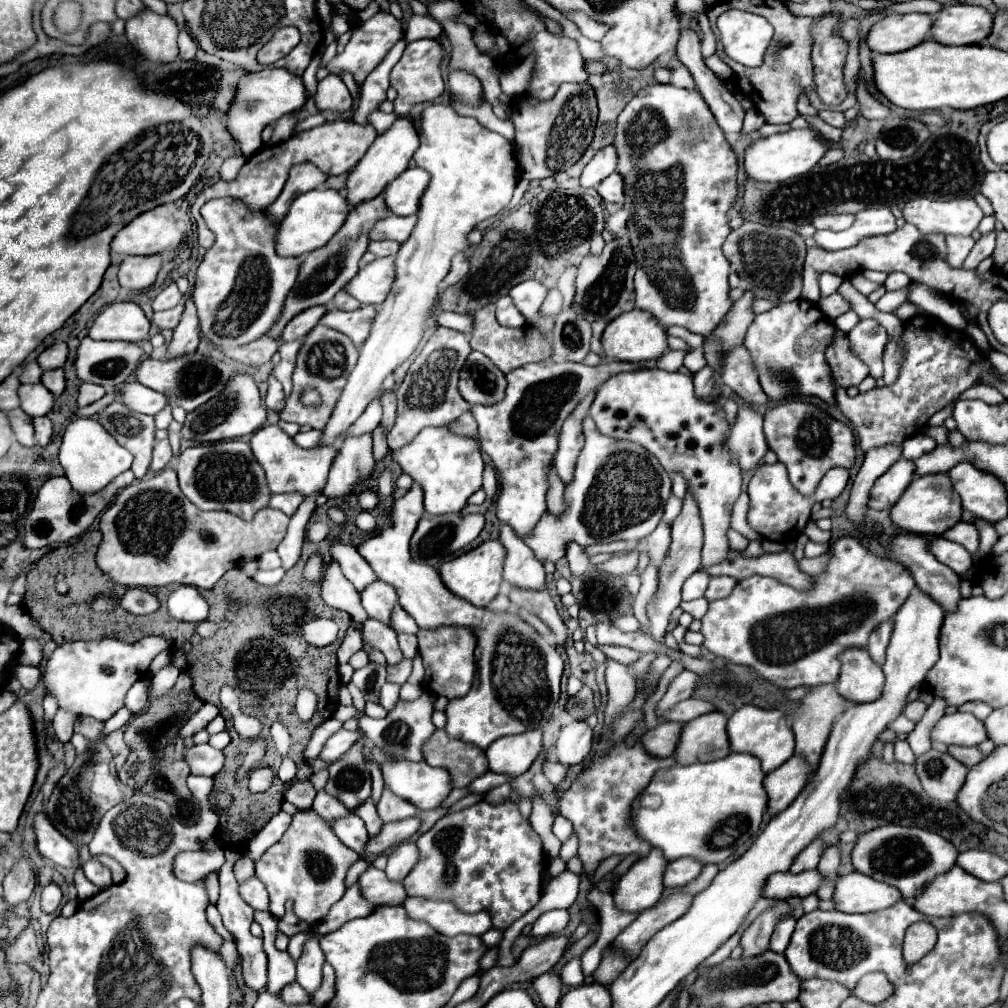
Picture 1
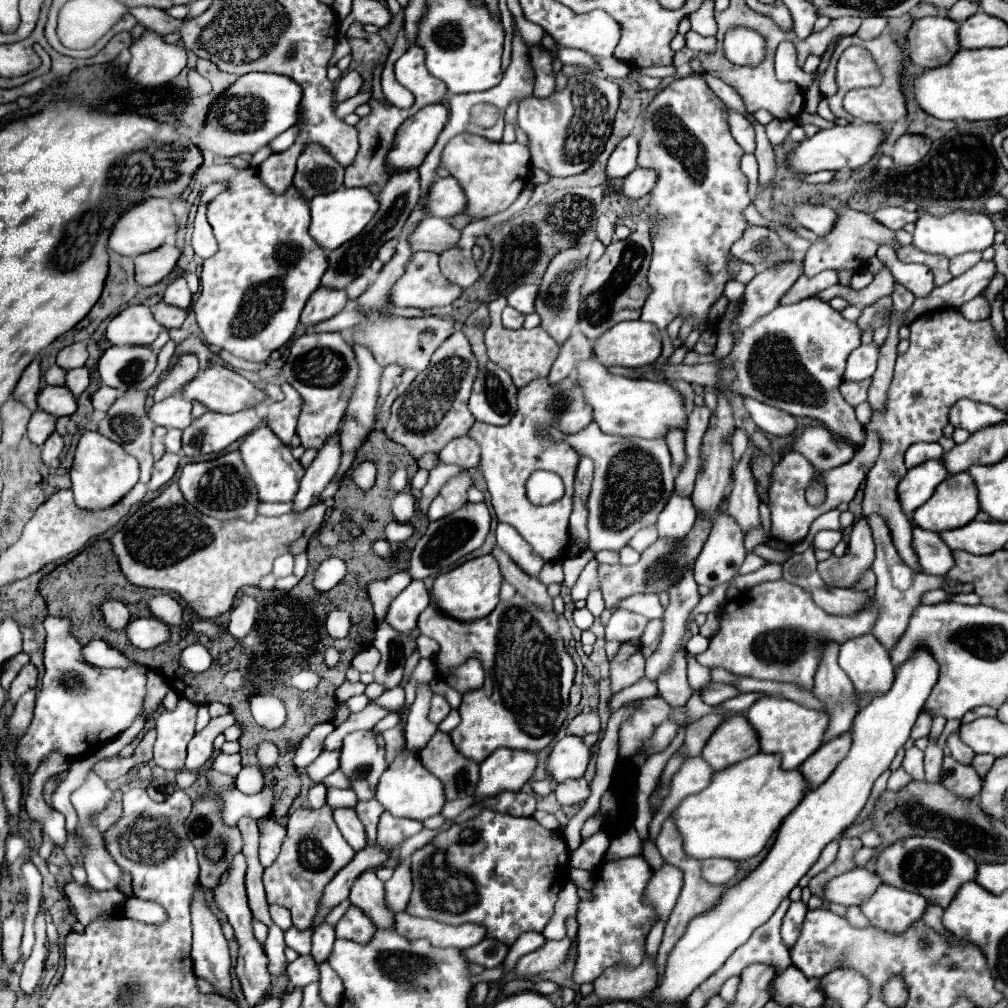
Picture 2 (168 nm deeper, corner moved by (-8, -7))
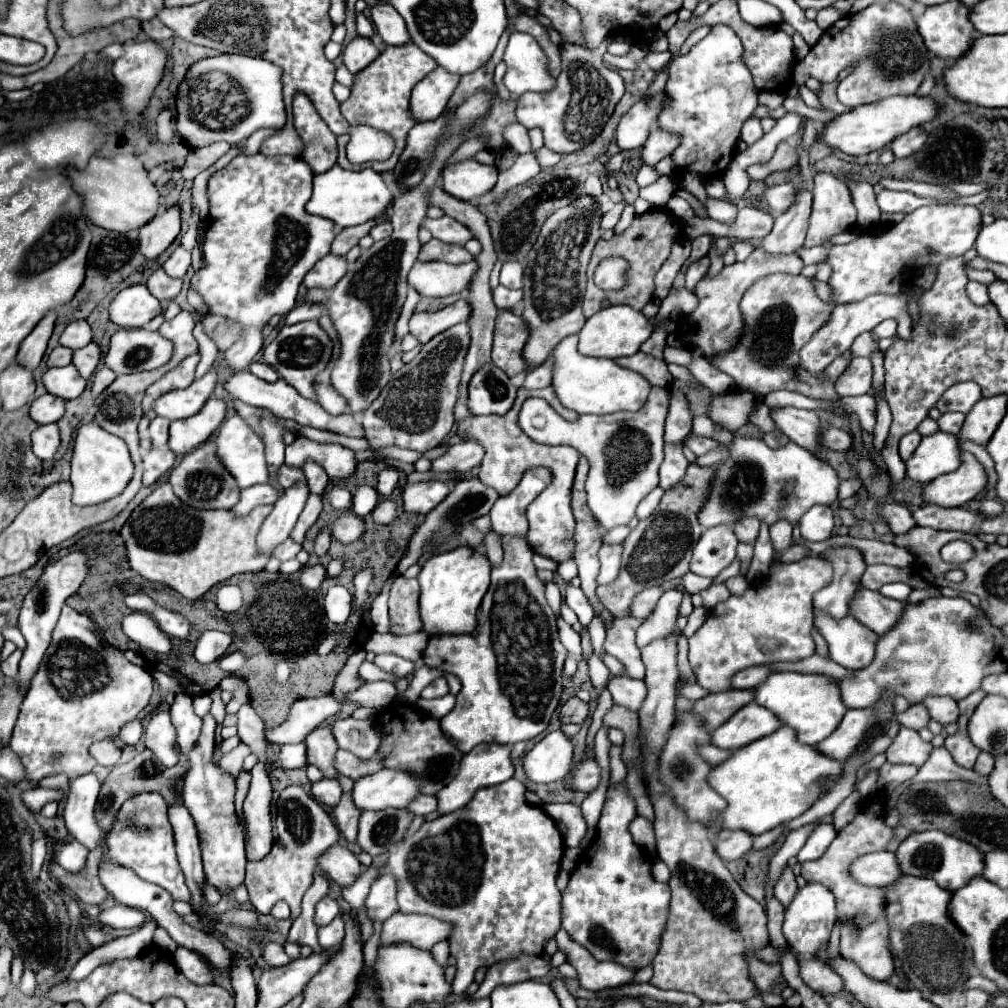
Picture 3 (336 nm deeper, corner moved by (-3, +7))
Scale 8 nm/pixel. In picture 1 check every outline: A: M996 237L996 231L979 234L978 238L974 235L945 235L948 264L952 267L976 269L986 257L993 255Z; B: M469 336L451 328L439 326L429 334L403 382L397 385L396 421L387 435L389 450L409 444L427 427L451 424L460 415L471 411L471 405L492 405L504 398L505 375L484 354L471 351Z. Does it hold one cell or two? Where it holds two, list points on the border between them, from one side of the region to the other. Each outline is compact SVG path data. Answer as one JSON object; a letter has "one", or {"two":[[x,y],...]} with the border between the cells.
{"A":{"two":[[976,238],[961,263],[962,266]]},"B":{"two":[[471,351],[459,370],[456,385],[458,392],[471,404]]}}

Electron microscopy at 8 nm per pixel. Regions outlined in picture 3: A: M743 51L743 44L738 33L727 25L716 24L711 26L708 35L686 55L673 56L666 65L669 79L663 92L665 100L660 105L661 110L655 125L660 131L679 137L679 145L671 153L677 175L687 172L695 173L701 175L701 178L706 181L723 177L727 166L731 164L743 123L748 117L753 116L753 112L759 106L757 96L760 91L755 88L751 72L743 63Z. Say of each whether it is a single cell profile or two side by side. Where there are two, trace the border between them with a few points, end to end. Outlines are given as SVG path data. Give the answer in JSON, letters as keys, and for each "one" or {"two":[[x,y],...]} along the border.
{"A":"one"}

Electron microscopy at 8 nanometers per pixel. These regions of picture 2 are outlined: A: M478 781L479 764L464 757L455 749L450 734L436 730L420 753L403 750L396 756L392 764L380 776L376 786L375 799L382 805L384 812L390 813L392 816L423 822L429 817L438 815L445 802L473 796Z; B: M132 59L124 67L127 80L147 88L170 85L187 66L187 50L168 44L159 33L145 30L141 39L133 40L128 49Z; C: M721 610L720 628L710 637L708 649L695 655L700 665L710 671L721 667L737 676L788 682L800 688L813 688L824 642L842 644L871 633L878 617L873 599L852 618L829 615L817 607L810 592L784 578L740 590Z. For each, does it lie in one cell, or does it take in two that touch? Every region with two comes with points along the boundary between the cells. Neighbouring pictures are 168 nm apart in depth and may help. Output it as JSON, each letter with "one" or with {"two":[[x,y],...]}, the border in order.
{"A":{"two":[[417,753],[419,760],[441,782],[446,801]]},"B":"one","C":"one"}

